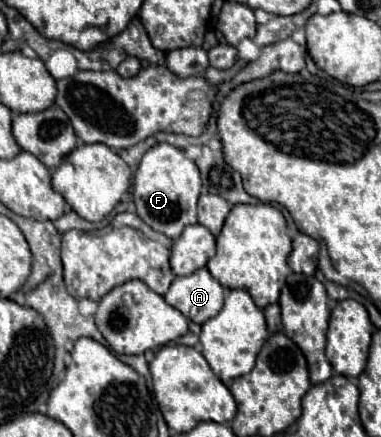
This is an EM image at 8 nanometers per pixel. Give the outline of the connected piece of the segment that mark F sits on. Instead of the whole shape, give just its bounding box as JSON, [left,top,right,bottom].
[134,144,200,238]

